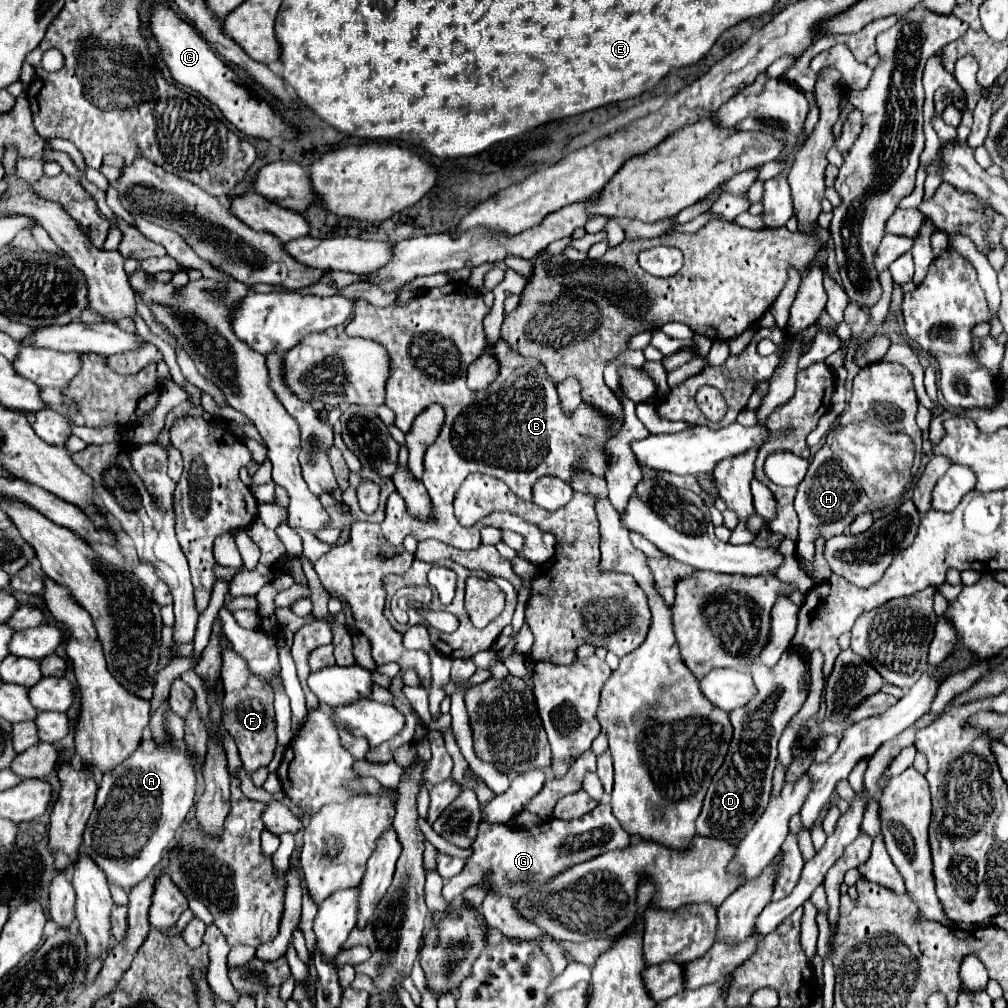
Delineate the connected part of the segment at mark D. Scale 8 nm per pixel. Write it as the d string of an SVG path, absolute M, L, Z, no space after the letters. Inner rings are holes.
M794 647L784 651L772 669L756 661L750 665L750 673L758 695L746 707L734 709L730 713L730 721L734 725L732 745L724 765L718 769L708 787L702 813L696 819L696 831L706 837L728 837L740 841L760 819L768 807L768 797L772 791L772 771L778 757L778 739L788 721L802 709L810 691L808 659L802 659Z

